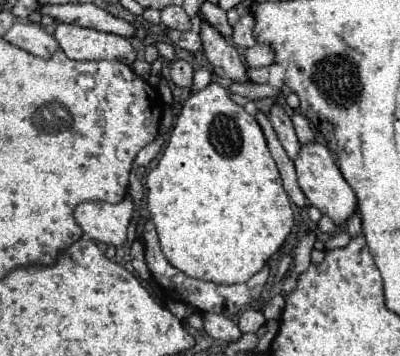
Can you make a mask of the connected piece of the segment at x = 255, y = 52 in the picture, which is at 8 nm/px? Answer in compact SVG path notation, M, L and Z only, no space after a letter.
M257 43L255 47L249 47L247 53L245 53L245 59L247 59L247 65L251 69L259 69L259 67L265 67L265 65L271 65L275 61L275 53L269 45L263 45L263 43Z

